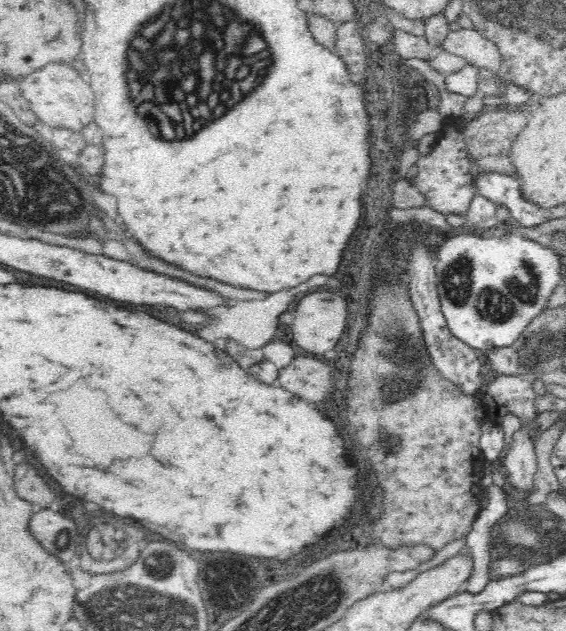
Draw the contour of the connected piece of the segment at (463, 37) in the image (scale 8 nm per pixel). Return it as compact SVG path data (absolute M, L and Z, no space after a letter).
M461 27L449 30L442 38L439 50L462 57L478 69L499 70L499 53L486 38L474 29Z

